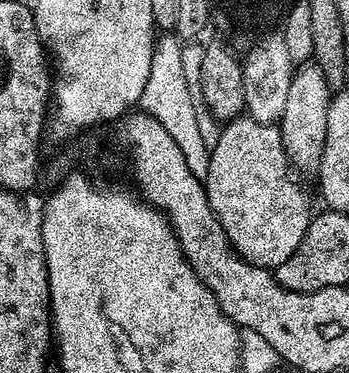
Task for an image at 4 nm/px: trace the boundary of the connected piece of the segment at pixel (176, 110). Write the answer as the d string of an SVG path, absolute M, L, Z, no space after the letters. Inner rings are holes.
M163 34L156 39L153 66L149 66L149 78L145 78L141 108L153 118L157 118L161 126L165 126L165 130L173 137L173 142L177 142L181 155L189 165L189 170L193 170L193 174L199 180L206 181L209 174L211 149L208 137L197 126L196 111L193 110L188 81L181 63L183 49L184 45L175 34Z

